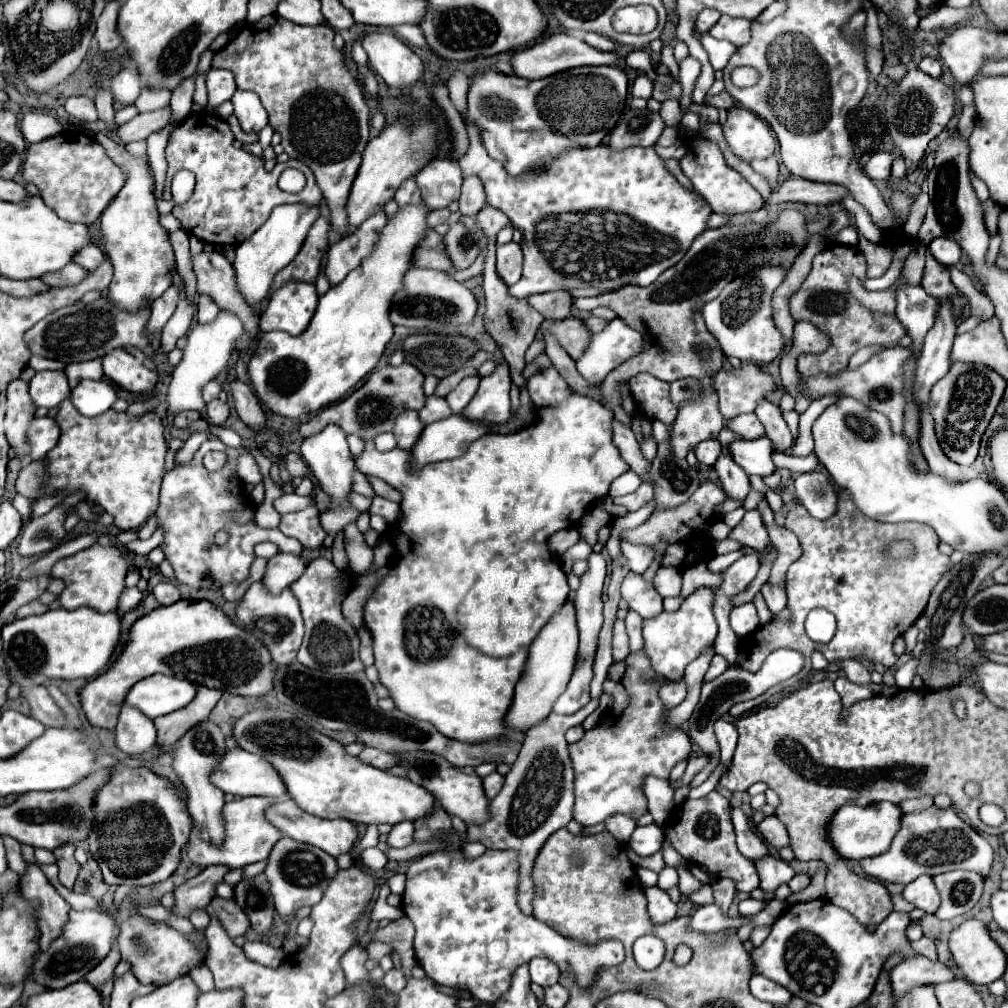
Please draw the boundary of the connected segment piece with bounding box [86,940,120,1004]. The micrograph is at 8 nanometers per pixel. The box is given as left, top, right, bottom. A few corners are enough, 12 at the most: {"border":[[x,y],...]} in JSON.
{"border":[[114,940],[108,956],[86,974],[108,1004],[120,950]]}

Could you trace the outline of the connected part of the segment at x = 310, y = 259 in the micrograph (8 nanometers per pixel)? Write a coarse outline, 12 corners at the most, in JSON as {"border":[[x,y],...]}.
{"border":[[318,216],[296,258],[276,274],[288,280],[316,282],[328,248],[328,222]]}

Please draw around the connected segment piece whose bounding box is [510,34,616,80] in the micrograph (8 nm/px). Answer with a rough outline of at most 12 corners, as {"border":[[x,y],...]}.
{"border":[[552,34],[518,50],[512,70],[538,80],[556,72],[614,64],[570,34]]}

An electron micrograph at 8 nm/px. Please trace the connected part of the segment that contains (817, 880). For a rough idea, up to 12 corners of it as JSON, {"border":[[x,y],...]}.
{"border":[[820,868],[810,884],[788,896],[788,902],[824,898],[826,870]]}

